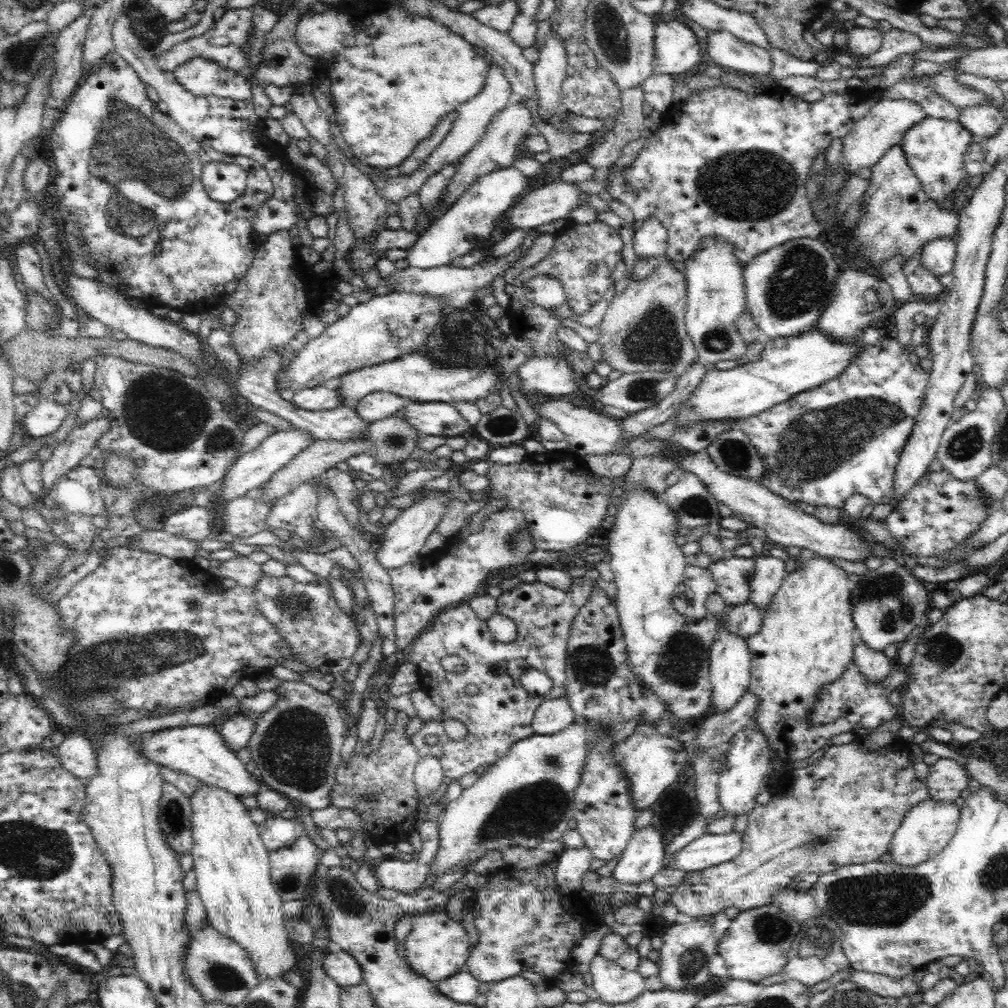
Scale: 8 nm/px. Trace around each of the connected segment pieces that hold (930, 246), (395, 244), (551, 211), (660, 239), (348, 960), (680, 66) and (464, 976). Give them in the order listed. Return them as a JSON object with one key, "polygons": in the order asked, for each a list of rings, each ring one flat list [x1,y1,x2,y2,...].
{"polygons":[[[948,237,929,240,920,253,920,264,924,264,937,278,953,272,956,256,954,240]],[[402,228,383,229,377,235,368,235,361,243,352,246,347,254,352,271,356,276,362,277,369,270,377,268,377,262,384,259,386,250,392,250,392,248,407,250,418,240,418,236,418,232,406,231]],[[552,181,540,188,532,188,508,208,508,212,496,222,496,228,506,229,501,224,512,228,536,229,540,224,550,224,555,220,566,220,568,212,586,204,584,192,576,183]],[[653,216,644,220,642,227,634,233,633,244,636,260,661,259,668,246,667,230]],[[334,949,324,956,322,969,341,987,362,983,362,969,358,961,342,949]],[[676,16,664,17,657,22,653,51,655,74,688,73,700,62,700,44,696,33]],[[465,966,454,976,440,980,435,985,444,996,462,1004,472,1003,478,994,478,979]]]}

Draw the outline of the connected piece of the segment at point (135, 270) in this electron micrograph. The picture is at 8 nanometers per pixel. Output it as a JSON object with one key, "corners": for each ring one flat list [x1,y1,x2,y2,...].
{"corners":[[116,50,109,52,102,58,100,69,90,74,89,78,80,83,77,90,73,93,66,105,58,113,58,118,53,124,51,136,51,150,53,161,56,164,56,178,51,186,53,198,55,200,57,212,63,222,72,220,80,227,84,242,80,243,81,249,87,254,90,259,96,261,96,268,102,275,101,282,113,286,119,294,122,294,127,299,136,298,144,306,144,309,152,307,172,307,182,313,194,313,202,315,203,313,216,313,218,304,224,298,224,294,229,293,229,289,242,276,248,272,248,268,252,266,257,244,254,242,252,220,256,216,256,212,266,200,274,193,274,185,266,172,256,160,248,157,239,157,236,162,247,171,246,188,244,192,230,203,218,202,212,200,202,185,201,174,203,166,214,162,220,162,220,154,214,152,210,148,210,152,206,154,200,142,192,137,188,132,184,131,181,126,171,120,168,114,163,114,160,108,148,99,146,95,147,84,142,82,138,74,134,71,131,64,124,60]]}

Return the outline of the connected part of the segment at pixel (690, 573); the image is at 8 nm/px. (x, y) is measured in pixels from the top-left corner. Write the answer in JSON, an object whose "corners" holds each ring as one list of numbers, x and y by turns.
{"corners":[[692,565,685,568,683,583,687,586,687,596,690,597,689,617,691,620,700,620,707,613,707,596,716,593,716,583,711,579,707,568]]}

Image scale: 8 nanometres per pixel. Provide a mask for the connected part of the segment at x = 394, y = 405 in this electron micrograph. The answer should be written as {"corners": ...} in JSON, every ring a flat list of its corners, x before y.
{"corners":[[373,392,367,394,356,404,356,415,366,423,397,415,404,408,401,396,391,392]]}

